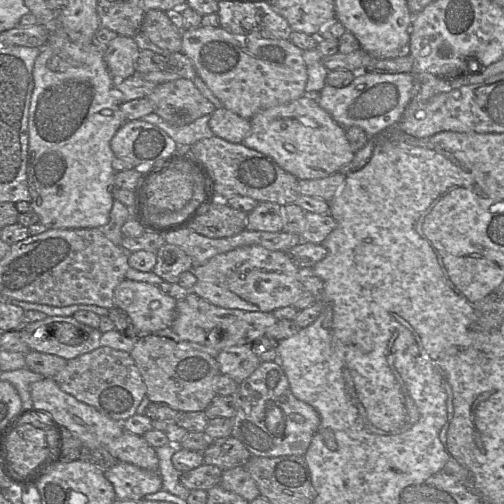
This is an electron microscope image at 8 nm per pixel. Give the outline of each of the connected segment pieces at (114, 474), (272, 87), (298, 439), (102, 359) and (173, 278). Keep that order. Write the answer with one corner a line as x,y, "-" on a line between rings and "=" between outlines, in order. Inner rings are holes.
119,462
104,472
118,500
142,500
163,487
158,471
148,471
130,463
=
200,26
182,30
182,52
192,60
198,75
223,102
224,108
246,119
306,94
303,51
289,39
233,34
222,27
=
278,361
261,362
257,369
240,383
233,396
236,415
232,419
232,435
242,442
251,456
305,455
318,431
320,416
311,405
293,395
288,378
=
101,346
67,361
66,366
53,377
60,389
119,422
125,422
136,414
146,397
146,386
130,353
=
165,243
156,254
153,272
171,284
178,283
179,276
188,270
193,272
193,261
178,246

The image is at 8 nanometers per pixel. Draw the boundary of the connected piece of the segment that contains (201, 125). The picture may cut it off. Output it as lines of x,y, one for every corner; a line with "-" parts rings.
155,112
150,113
142,118
142,120
152,123
165,131
178,144
179,149
187,149
204,138
214,136
209,126
209,120
212,114
206,114
196,119
194,122
184,126
173,126
166,122

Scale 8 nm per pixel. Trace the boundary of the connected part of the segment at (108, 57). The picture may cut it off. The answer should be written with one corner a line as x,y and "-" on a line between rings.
118,35
108,44
104,50
104,60
115,81
123,81
137,72
139,52
140,48
132,37

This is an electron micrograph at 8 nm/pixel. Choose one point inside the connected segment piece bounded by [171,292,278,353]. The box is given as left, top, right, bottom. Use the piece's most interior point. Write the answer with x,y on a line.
196,320

